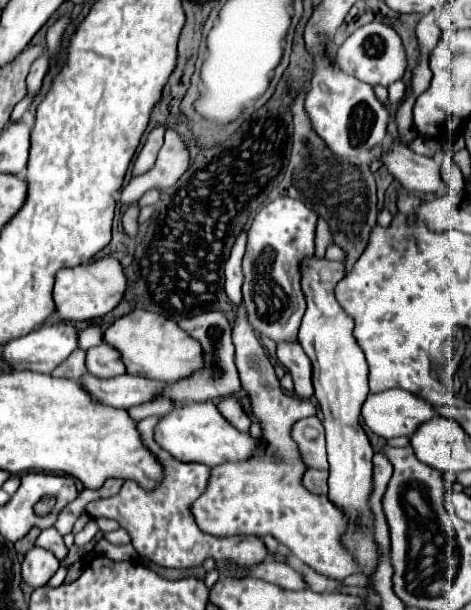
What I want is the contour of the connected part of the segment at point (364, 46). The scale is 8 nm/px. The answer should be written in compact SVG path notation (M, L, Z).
M372 22L372 24L360 26L356 32L352 32L346 38L346 42L338 48L336 62L340 64L340 68L346 74L356 76L358 80L362 80L370 86L384 86L384 88L388 88L396 80L402 80L406 66L408 66L406 50L404 50L400 36L396 34L394 28L390 28L382 22Z

